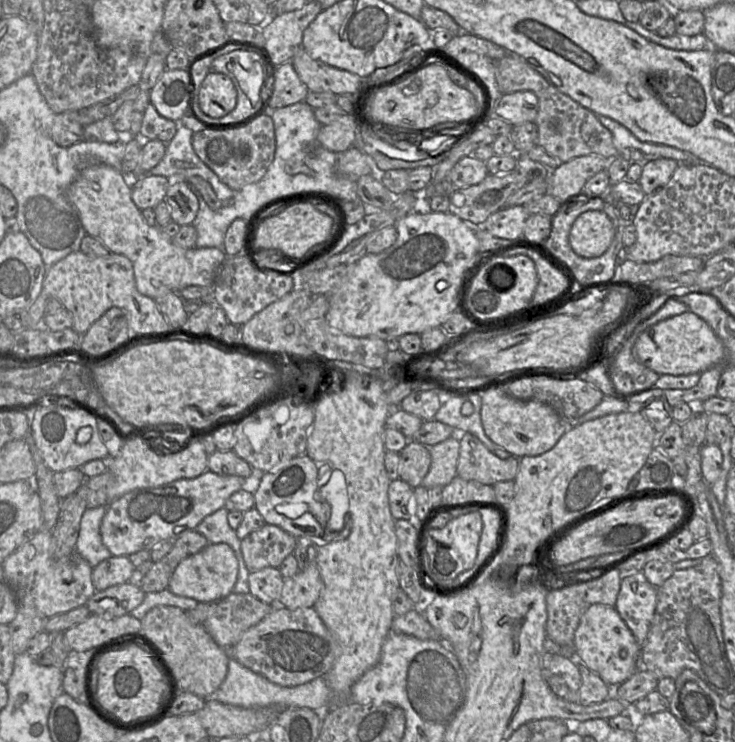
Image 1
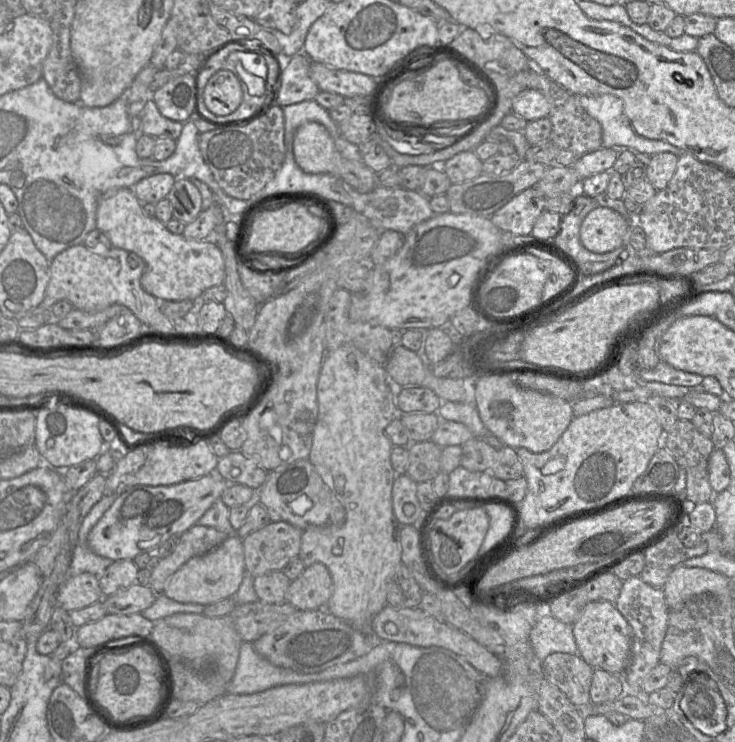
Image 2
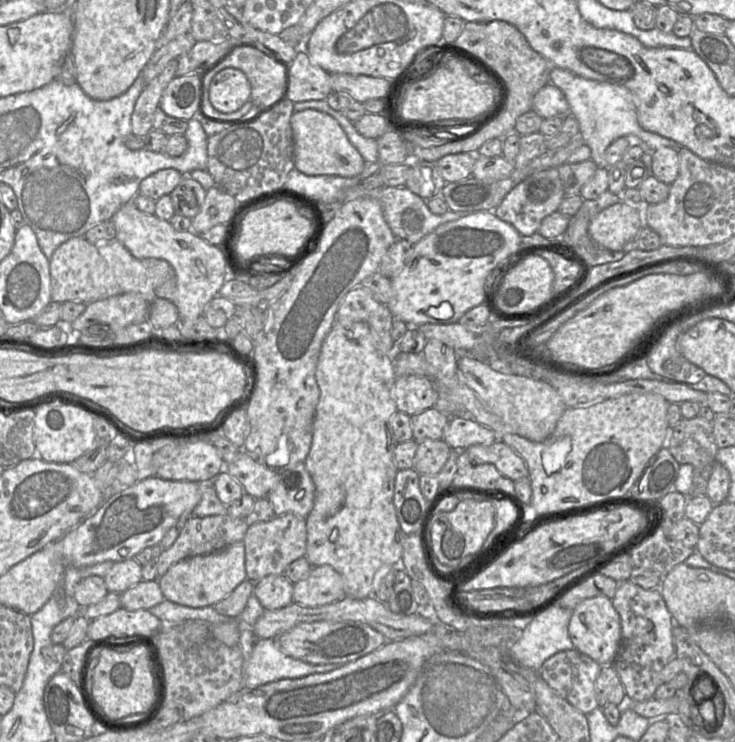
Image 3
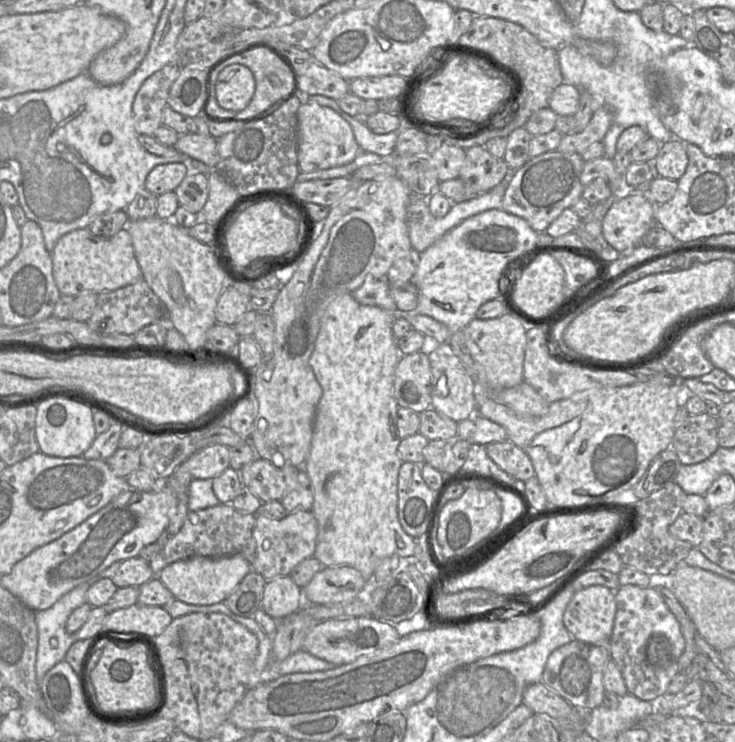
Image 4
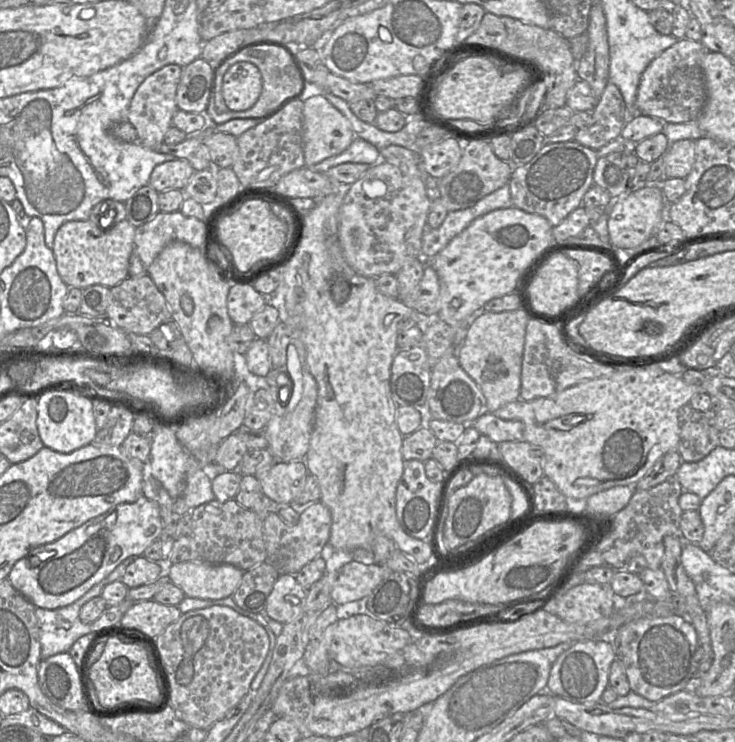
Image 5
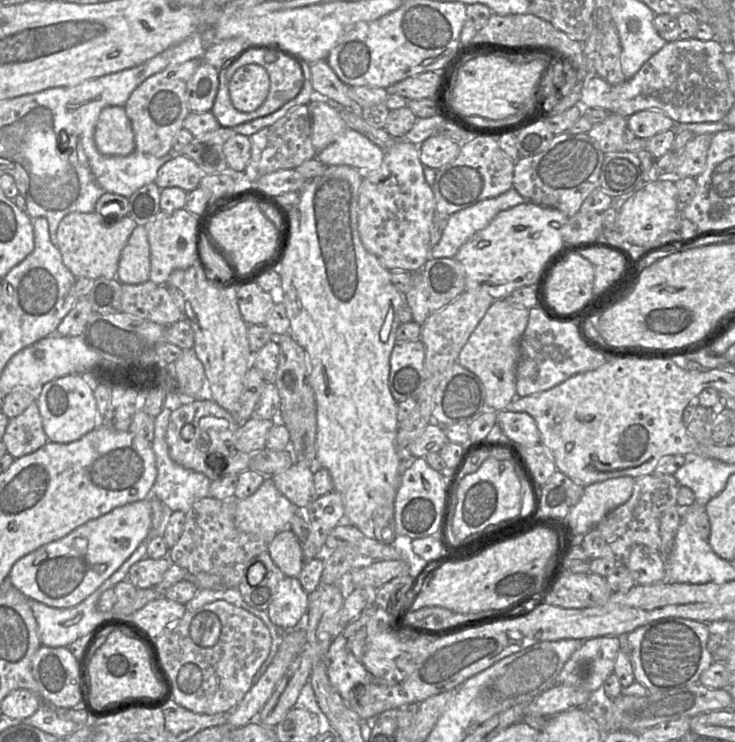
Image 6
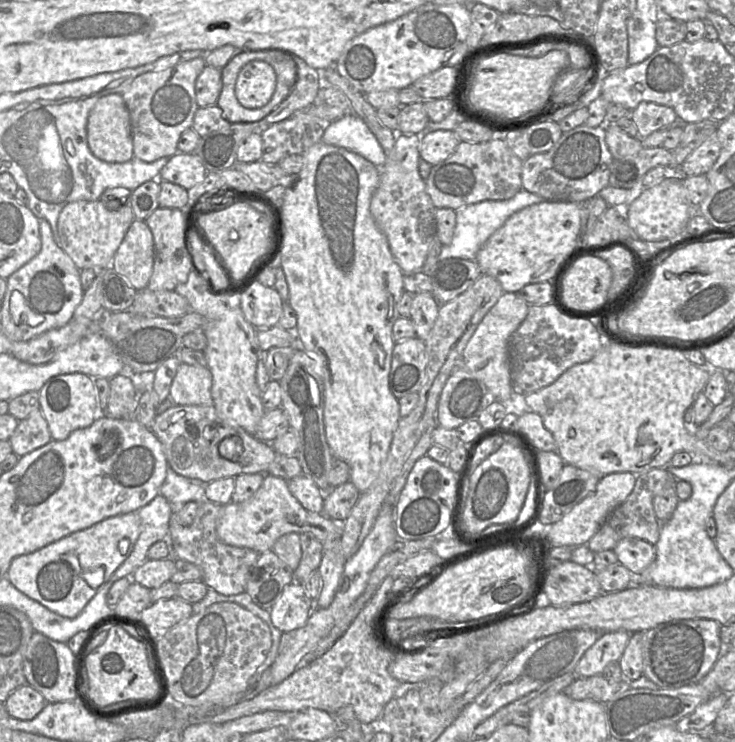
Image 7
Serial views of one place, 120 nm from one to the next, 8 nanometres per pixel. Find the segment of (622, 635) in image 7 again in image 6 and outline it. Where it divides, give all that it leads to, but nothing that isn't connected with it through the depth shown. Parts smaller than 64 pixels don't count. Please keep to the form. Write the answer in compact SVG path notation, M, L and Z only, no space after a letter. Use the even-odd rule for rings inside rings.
M602 636L585 640L563 666L557 677L556 684L564 684L583 688L590 693L602 687L606 678L613 673L615 659L620 650L620 640L617 636Z

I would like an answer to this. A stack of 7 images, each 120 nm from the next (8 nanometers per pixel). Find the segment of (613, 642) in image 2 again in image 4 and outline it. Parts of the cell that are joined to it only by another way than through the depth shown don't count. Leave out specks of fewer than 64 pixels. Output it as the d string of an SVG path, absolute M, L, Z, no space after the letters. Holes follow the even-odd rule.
M592 585L575 592L564 612L563 623L575 640L607 645L616 611L615 591Z

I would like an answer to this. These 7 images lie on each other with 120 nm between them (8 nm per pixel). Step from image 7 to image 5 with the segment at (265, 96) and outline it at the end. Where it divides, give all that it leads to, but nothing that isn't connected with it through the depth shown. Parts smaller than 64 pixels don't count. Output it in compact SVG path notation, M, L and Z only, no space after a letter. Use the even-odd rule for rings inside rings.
M238 62L226 71L221 94L231 111L246 111L258 100L262 90L262 76L251 62Z

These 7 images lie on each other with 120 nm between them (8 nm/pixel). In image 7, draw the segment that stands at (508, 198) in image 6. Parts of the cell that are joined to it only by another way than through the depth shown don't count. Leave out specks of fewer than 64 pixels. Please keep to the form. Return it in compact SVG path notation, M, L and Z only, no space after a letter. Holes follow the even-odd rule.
M522 188L509 199L485 200L457 210L453 239L449 245L442 245L439 260L445 260L448 258L475 260L478 251L484 243L511 215L529 205L543 201L546 201L544 197Z

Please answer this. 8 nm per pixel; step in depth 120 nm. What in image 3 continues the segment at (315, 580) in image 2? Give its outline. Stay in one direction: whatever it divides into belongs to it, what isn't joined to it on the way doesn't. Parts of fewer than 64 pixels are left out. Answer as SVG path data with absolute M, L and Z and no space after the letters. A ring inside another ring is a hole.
M322 565L313 567L309 575L294 584L293 602L305 607L320 607L331 604L347 597L345 595L345 582L343 577L331 566Z

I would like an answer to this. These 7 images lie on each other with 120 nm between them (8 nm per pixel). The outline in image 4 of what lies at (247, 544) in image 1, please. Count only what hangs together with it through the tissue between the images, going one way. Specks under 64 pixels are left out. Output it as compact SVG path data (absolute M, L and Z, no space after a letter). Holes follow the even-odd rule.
M296 511L282 519L255 514L253 537L256 541L256 557L251 569L261 574L266 581L290 575L294 567L313 557L318 536L318 523L312 511Z

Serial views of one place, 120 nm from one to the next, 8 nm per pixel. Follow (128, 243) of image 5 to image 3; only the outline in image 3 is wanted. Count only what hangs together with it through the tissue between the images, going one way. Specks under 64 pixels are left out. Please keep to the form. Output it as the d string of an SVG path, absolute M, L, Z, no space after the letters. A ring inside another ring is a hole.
M74 237L61 244L50 258L51 298L64 303L89 304L113 296L137 293L149 303L157 297L154 290L167 279L167 263L160 259L137 259L117 240L92 244L85 237Z

